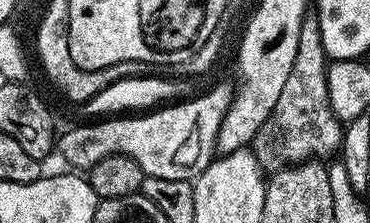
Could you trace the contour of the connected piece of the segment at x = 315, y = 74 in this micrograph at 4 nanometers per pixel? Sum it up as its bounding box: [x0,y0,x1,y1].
[252,19,344,174]

